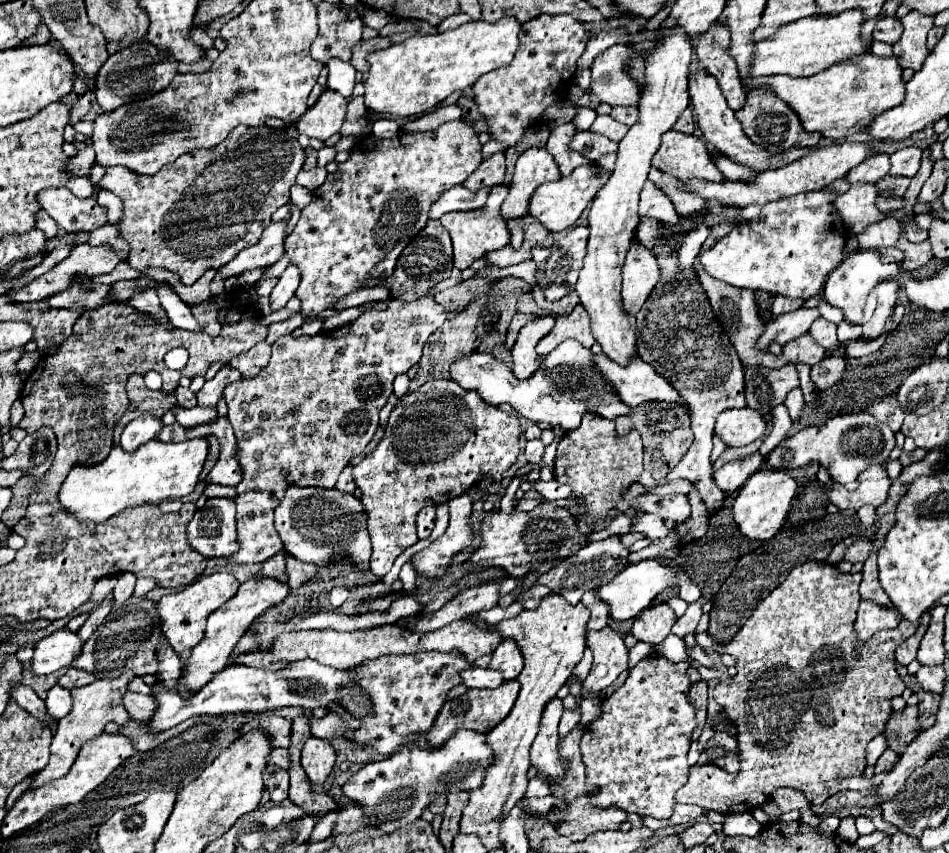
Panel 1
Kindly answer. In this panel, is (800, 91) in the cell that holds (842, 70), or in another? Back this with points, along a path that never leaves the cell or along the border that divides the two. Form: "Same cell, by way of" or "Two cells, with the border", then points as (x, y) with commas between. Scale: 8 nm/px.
Same cell, by way of (821, 79)

